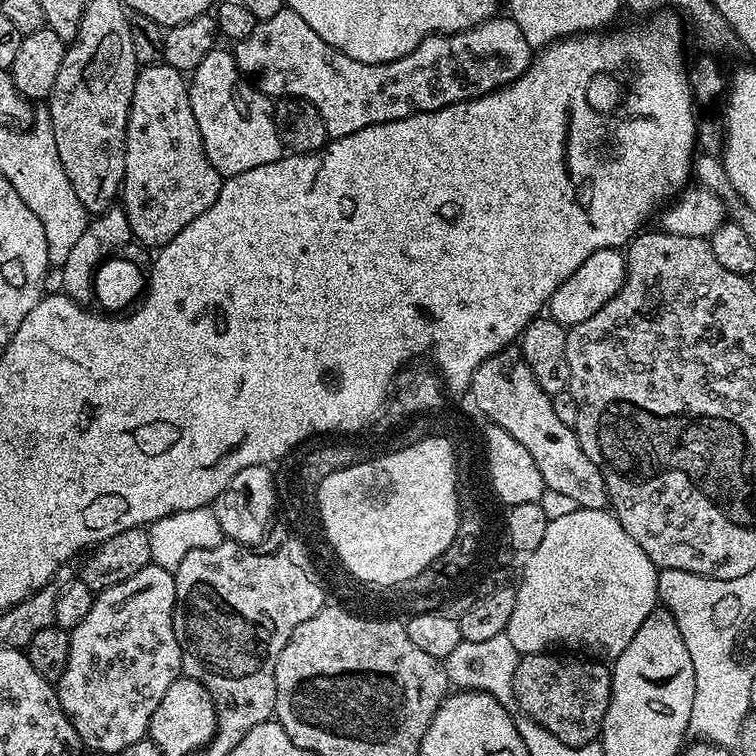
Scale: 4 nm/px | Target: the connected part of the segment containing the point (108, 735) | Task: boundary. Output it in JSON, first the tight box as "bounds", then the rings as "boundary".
{"bounds":[58,563,182,754],"boundary":[[[151,563],[138,570],[134,578],[126,578],[126,582],[118,582],[118,586],[95,593],[90,614],[70,629],[70,659],[58,681],[58,695],[62,710],[70,718],[85,749],[114,754],[147,737],[150,718],[154,718],[158,702],[162,702],[166,690],[170,690],[170,682],[182,675],[180,643],[174,634],[175,609],[175,575]]]}

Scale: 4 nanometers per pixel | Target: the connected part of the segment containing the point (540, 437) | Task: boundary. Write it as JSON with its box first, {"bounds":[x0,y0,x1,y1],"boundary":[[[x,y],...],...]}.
{"bounds":[471,350,609,508],"boundary":[[[505,350],[483,360],[472,379],[471,396],[477,410],[485,416],[485,421],[506,430],[506,434],[512,435],[517,442],[522,442],[522,446],[526,446],[526,450],[530,450],[530,458],[534,458],[534,466],[538,466],[538,474],[542,474],[545,489],[549,493],[557,492],[558,495],[573,500],[571,503],[578,508],[609,507],[606,482],[598,466],[594,466],[594,462],[586,458],[586,450],[582,450],[578,442],[576,429],[563,424],[558,414],[554,414],[552,397],[542,390],[542,386],[538,386],[534,374],[530,374],[530,366],[526,366],[524,357],[519,351]]]}

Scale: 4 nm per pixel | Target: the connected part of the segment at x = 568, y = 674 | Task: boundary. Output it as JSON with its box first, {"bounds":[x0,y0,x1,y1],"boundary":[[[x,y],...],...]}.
{"bounds":[513,651,612,748],"boundary":[[[547,651],[534,652],[531,654],[521,655],[518,666],[514,670],[514,682],[513,682],[513,694],[516,696],[517,709],[523,715],[528,716],[538,726],[542,726],[550,734],[554,734],[554,738],[558,738],[558,742],[562,742],[566,746],[571,748],[577,748],[578,746],[586,746],[587,744],[593,743],[599,737],[600,731],[602,730],[602,722],[606,718],[606,710],[610,706],[610,694],[612,693],[612,669],[607,663],[601,662],[596,658],[583,658],[579,660],[576,656],[548,656]]]}

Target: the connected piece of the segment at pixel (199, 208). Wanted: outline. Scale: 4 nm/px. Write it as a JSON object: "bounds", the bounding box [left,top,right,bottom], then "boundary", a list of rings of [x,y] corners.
{"bounds":[122,62,222,250],"boundary":[[[163,62],[141,67],[136,73],[134,98],[126,134],[122,207],[128,215],[133,237],[149,250],[159,249],[170,243],[178,234],[182,234],[182,230],[186,230],[186,226],[190,226],[190,222],[194,222],[198,214],[214,206],[220,193],[222,177],[218,170],[214,170],[214,166],[210,166],[210,158],[206,158],[202,134],[198,130],[198,122],[194,122],[188,86],[189,81],[185,73],[174,70]]]}

